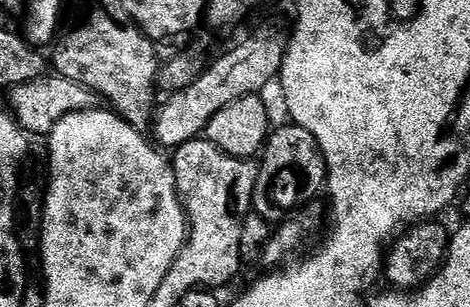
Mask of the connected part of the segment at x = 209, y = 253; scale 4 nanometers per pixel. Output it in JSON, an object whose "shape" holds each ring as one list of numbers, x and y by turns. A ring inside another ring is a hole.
{"shape":[[204,139,178,145,171,157,175,187,191,228,183,250,184,260,197,257,198,286,213,291,237,277,241,259,241,220,245,204,254,200,258,166,252,160,227,155]]}

